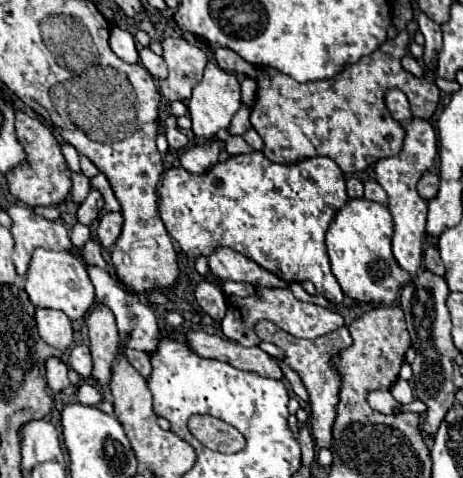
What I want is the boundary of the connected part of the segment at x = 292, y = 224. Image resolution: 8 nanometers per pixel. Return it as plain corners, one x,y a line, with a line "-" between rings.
250,152
240,156
230,156
226,162
218,162
206,174
194,176
184,168
166,170
160,186
158,210
164,220
166,230
178,242
178,246
192,258
200,254
210,256
218,246
228,246
246,258
252,258
262,268
270,270
286,282
310,280
316,284
320,296
332,304
342,304
344,294
338,280
334,278
326,254
324,236
336,216
336,212
346,204
346,182
338,164
330,158
308,158
292,166
282,166
270,162
262,152

